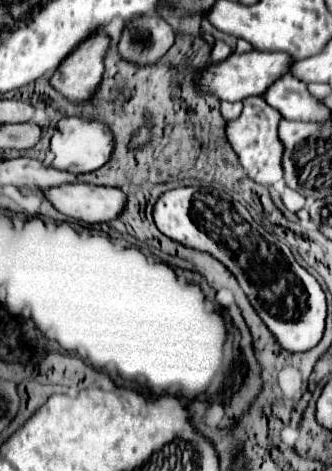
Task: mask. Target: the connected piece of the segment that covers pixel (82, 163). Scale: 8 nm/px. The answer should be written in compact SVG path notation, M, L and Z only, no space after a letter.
M65 117L53 129L51 153L55 157L51 161L51 167L69 173L87 173L93 171L97 165L105 165L109 161L111 151L113 151L113 133L105 125L97 121L85 121L79 117Z

